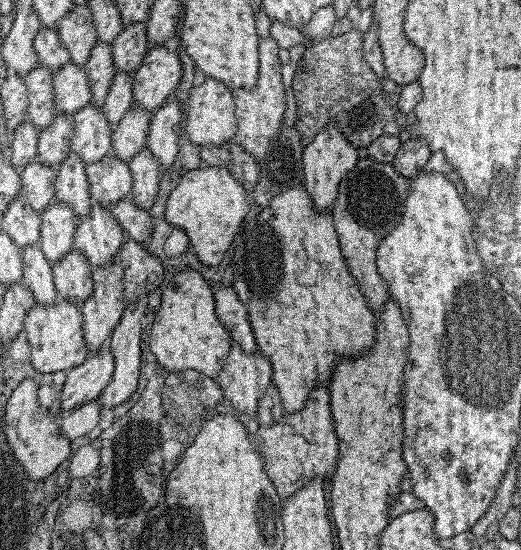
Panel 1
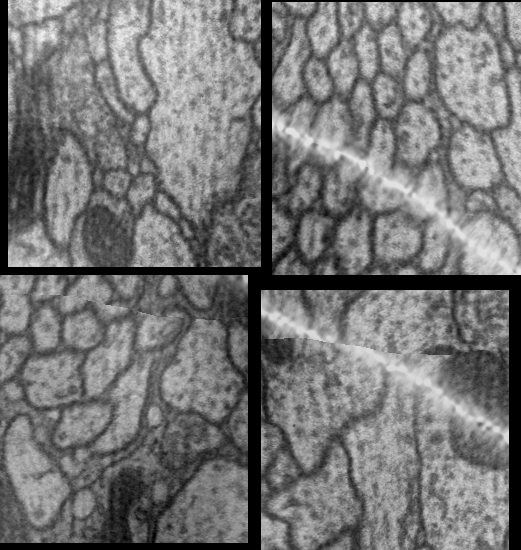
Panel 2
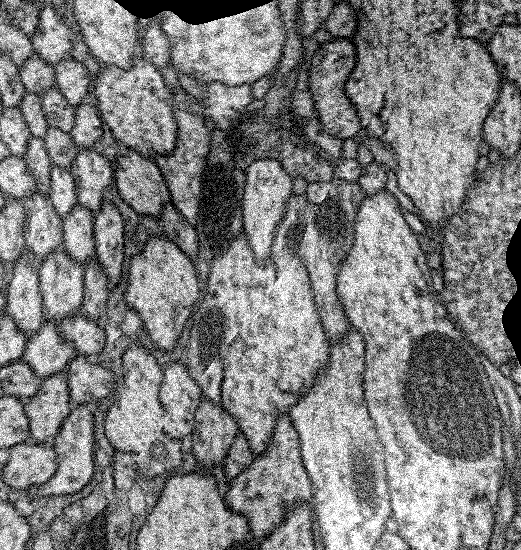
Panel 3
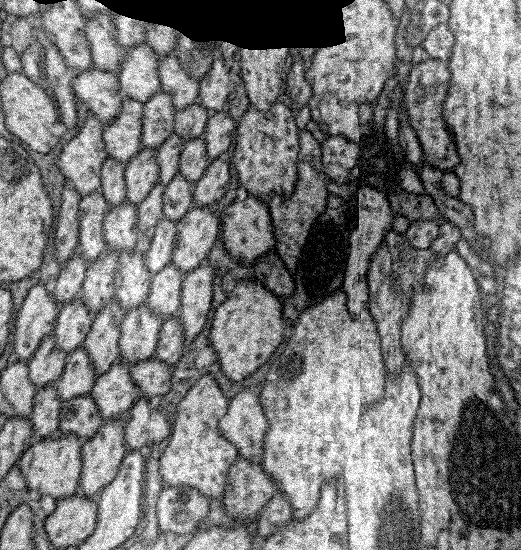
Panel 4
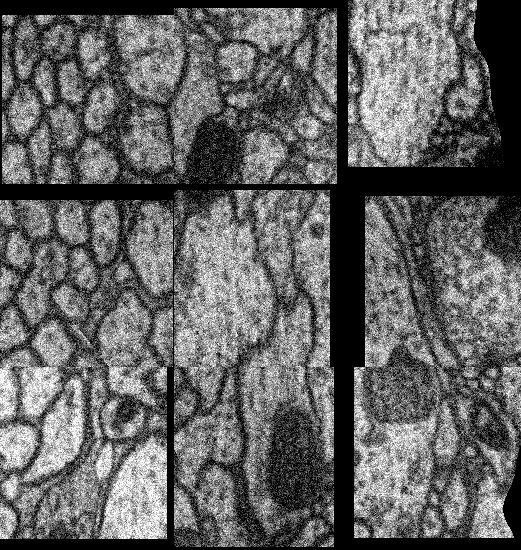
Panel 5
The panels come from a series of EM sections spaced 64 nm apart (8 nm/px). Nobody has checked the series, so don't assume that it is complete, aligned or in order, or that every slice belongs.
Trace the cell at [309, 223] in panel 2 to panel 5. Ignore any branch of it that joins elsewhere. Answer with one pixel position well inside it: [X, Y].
[0, 284]

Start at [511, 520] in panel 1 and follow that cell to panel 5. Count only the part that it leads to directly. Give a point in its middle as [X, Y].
[433, 526]

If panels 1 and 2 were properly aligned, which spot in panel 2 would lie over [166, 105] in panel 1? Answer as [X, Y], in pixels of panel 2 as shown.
[429, 155]

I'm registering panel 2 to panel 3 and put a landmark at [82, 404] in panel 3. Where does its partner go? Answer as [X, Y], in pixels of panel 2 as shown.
[144, 359]

